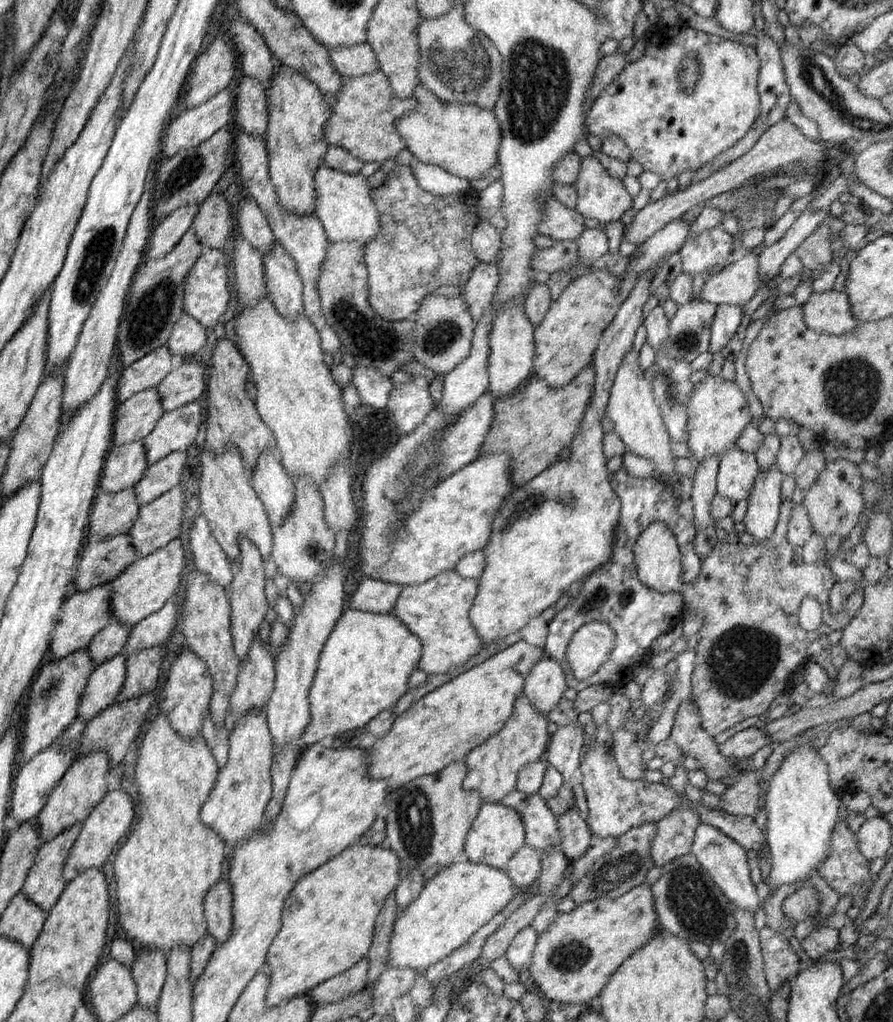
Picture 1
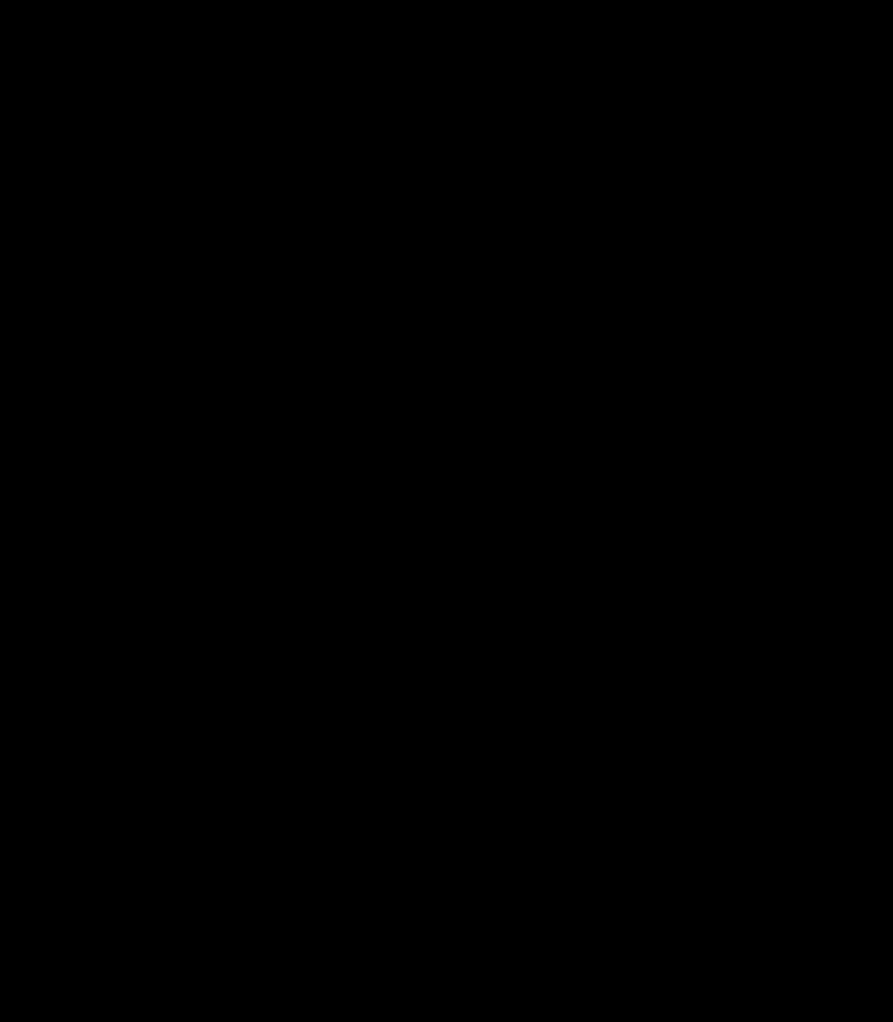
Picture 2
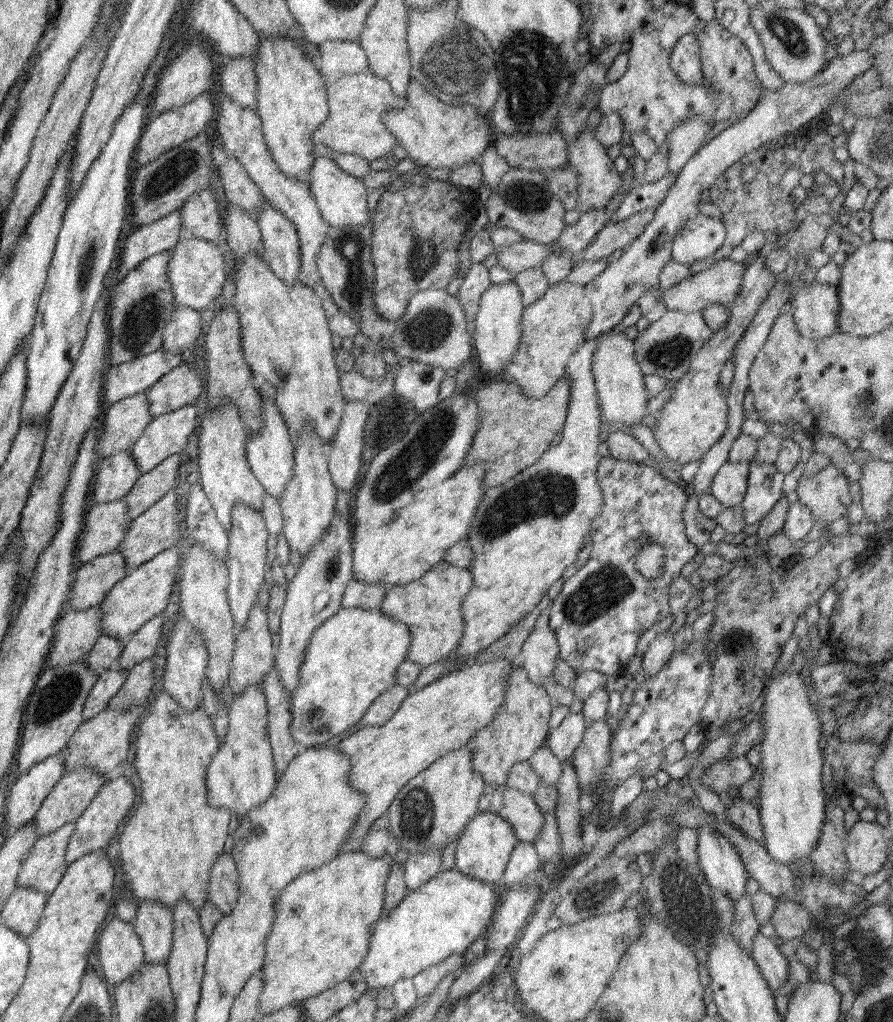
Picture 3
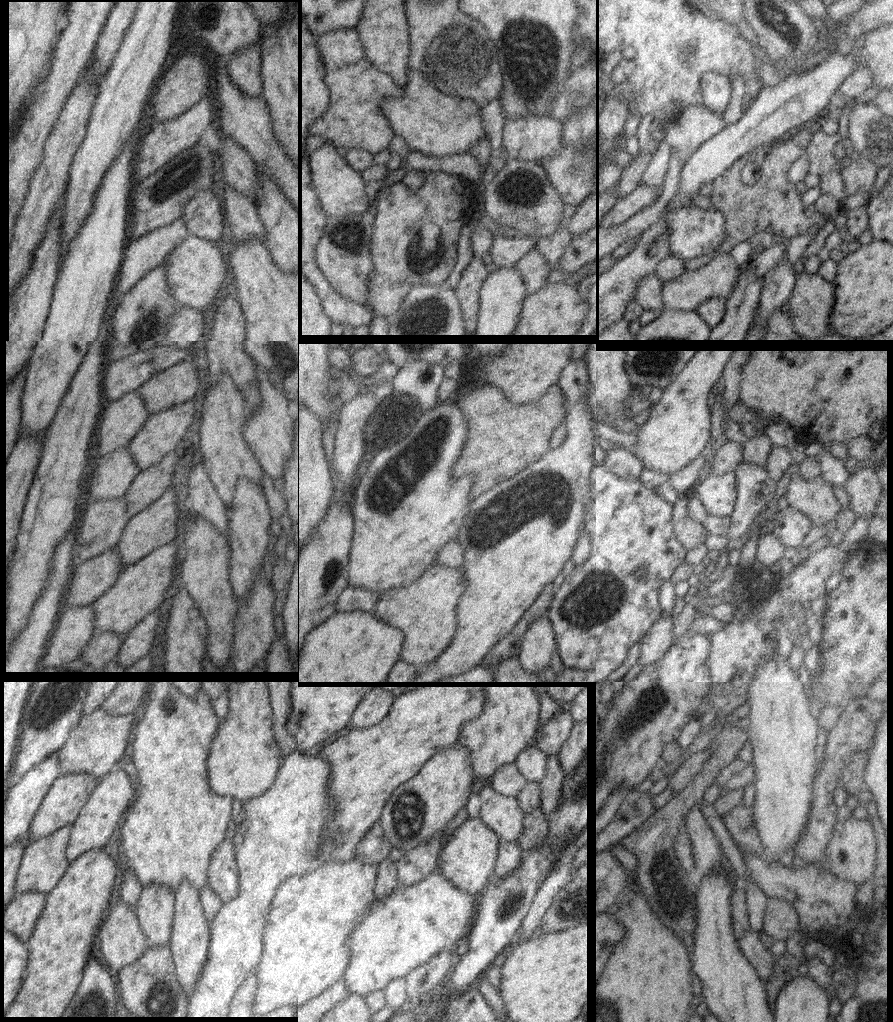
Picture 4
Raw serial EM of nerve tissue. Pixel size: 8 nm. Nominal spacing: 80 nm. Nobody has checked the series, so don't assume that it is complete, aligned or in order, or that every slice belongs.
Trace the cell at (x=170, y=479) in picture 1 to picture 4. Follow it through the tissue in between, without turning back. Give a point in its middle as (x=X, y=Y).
(x=148, y=486)

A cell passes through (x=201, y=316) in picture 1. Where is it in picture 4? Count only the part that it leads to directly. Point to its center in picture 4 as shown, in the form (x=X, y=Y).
(x=196, y=269)

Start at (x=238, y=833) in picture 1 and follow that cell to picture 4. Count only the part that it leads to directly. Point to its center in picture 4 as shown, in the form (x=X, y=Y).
(x=243, y=759)

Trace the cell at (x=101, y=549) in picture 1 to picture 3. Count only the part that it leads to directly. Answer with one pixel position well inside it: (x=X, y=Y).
(x=94, y=581)

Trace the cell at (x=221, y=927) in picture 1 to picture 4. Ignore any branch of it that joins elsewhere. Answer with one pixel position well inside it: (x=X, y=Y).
(x=222, y=877)

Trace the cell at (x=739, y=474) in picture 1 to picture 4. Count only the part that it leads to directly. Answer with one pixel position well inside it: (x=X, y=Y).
(x=719, y=493)

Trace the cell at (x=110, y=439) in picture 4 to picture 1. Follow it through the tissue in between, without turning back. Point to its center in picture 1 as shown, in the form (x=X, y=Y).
(x=136, y=417)

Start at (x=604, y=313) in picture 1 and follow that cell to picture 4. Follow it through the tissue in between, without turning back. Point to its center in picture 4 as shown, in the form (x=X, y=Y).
(x=549, y=319)

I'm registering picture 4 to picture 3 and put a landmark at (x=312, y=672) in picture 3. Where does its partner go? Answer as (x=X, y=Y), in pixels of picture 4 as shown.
(x=313, y=675)

